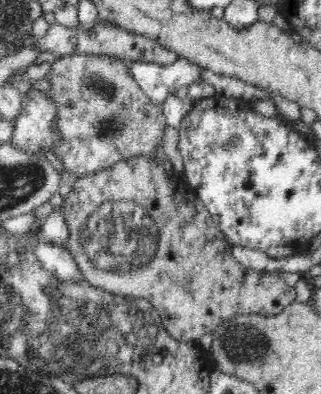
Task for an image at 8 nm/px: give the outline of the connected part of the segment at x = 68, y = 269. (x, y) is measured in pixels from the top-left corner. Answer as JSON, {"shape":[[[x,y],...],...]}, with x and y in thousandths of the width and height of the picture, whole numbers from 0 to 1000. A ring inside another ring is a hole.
{"shape":[[[131,614],[112,645],[118,665],[181,711],[209,718],[252,718],[268,711],[234,655],[202,627]]]}

